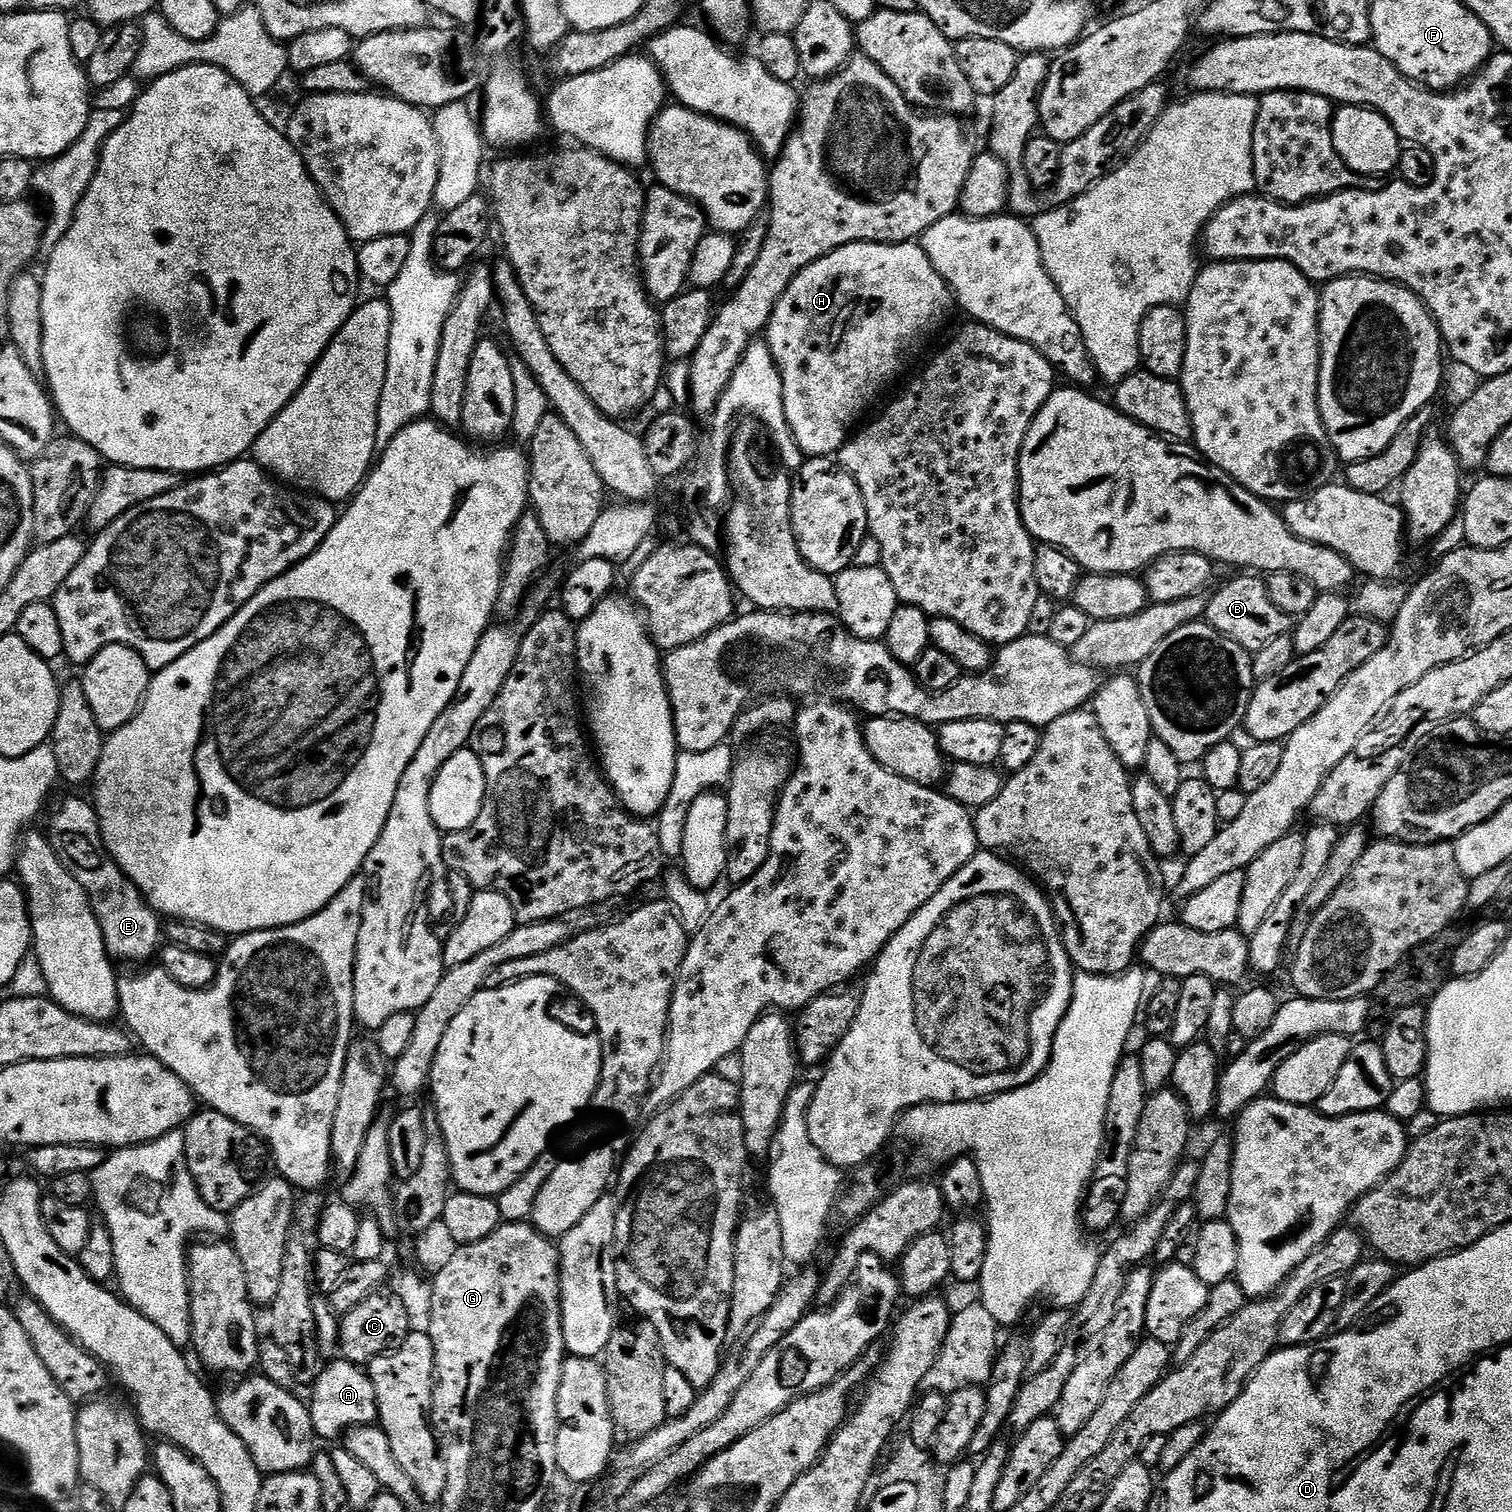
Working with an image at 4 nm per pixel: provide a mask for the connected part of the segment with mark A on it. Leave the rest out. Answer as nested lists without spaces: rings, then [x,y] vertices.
[[[343,1358],[325,1363],[315,1384],[311,1385],[310,1392],[312,1429],[321,1441],[332,1440],[335,1436],[337,1439],[352,1428],[363,1428],[377,1423],[378,1402],[374,1394],[374,1382],[359,1364],[352,1364]]]

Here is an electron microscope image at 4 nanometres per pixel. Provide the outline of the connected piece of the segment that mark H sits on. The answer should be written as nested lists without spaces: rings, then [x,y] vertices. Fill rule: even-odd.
[[[909,242],[907,244],[847,244],[838,250],[834,250],[821,260],[814,261],[806,270],[802,270],[790,282],[790,286],[778,298],[774,306],[774,314],[770,318],[766,329],[766,343],[772,352],[772,357],[780,366],[780,377],[784,379],[784,405],[786,406],[786,418],[792,427],[794,438],[798,446],[804,451],[808,458],[828,458],[839,453],[840,447],[847,442],[853,431],[852,423],[856,416],[860,416],[871,406],[871,396],[876,396],[883,390],[884,384],[888,384],[900,372],[908,352],[912,352],[923,342],[923,332],[940,324],[944,320],[944,311],[950,304],[950,289],[947,282],[934,270],[930,258],[920,247],[919,243]]]

